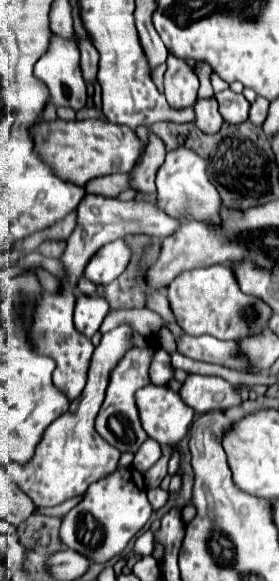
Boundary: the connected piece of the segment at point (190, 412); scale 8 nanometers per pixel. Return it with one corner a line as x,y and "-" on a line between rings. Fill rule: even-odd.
146,386
138,392
136,404
146,434
164,446
178,446
194,420
194,408
168,386

